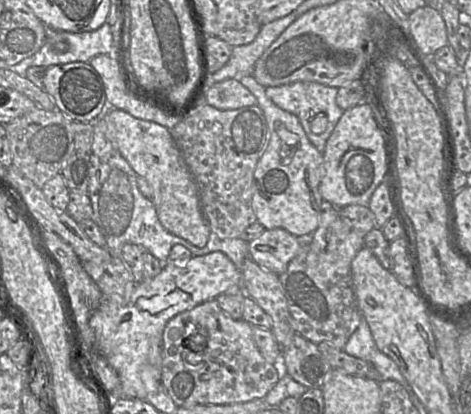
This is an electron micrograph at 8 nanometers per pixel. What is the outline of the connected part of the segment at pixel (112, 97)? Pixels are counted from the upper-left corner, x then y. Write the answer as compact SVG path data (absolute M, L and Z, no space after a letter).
M114 52L114 57L109 54L97 55L89 61L102 80L108 106L125 111L137 119L157 123L169 130L175 127L180 122L179 118L164 114L128 92L119 54Z

